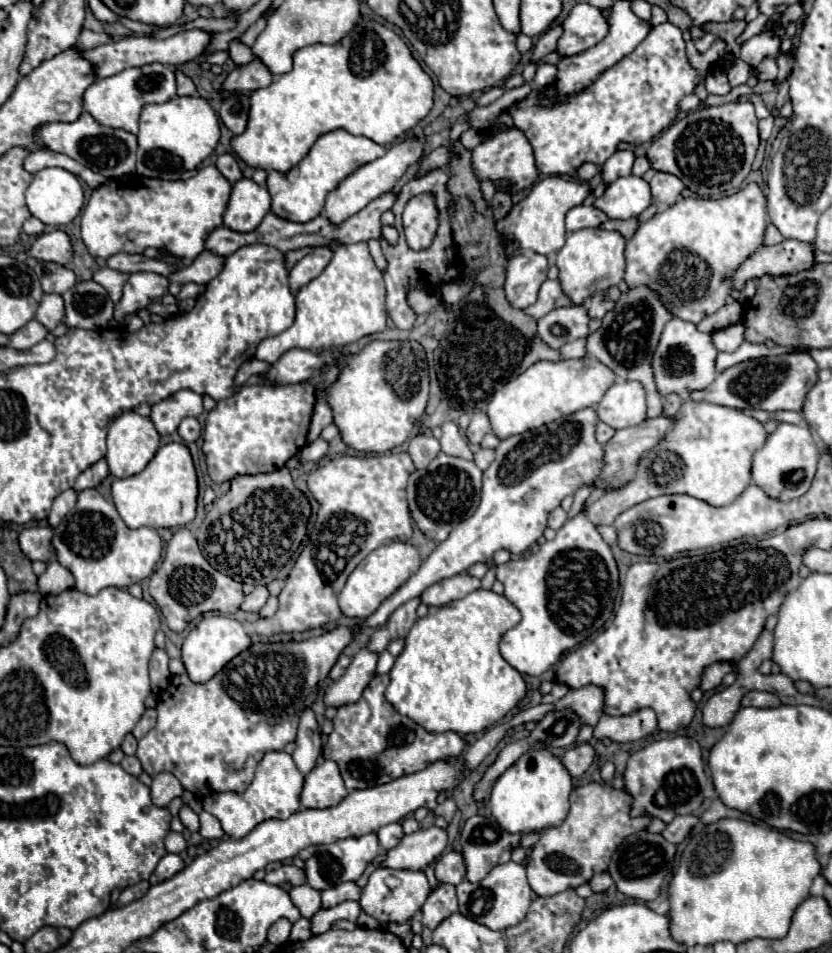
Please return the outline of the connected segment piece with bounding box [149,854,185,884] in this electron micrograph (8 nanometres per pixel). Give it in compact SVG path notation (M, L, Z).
M165 854L165 856L159 860L157 868L153 870L149 882L151 882L151 884L159 884L159 882L171 878L173 874L177 874L177 872L183 870L183 868L185 868L185 864L183 864L183 858L181 858L179 854Z

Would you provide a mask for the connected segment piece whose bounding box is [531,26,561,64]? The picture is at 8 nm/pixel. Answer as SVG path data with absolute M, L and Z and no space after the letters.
M561 26L549 28L549 30L537 40L535 48L531 50L531 62L533 62L533 64L539 64L547 54L551 54L551 52L555 50L555 46L557 46L559 36L561 36Z

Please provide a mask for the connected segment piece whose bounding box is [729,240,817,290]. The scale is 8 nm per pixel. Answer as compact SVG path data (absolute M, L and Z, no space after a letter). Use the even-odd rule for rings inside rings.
M783 240L775 246L761 246L729 276L733 290L743 290L747 280L763 276L789 276L815 266L815 244L799 240Z

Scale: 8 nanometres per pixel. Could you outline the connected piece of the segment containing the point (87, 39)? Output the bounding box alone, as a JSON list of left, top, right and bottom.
[73,28,113,50]

